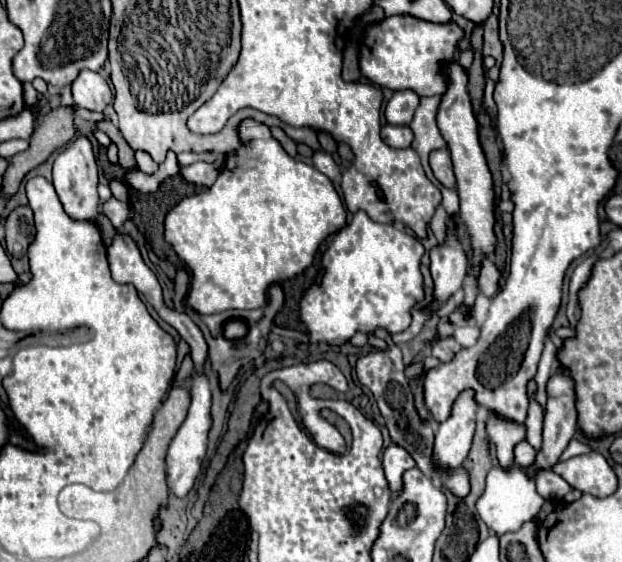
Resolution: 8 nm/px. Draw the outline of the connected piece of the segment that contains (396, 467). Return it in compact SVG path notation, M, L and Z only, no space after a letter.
M392 445L384 449L384 457L382 457L382 465L384 465L384 473L388 479L388 485L392 489L392 497L400 495L402 489L402 473L410 467L414 467L416 463L412 461L412 455L406 449L400 449L400 445Z

